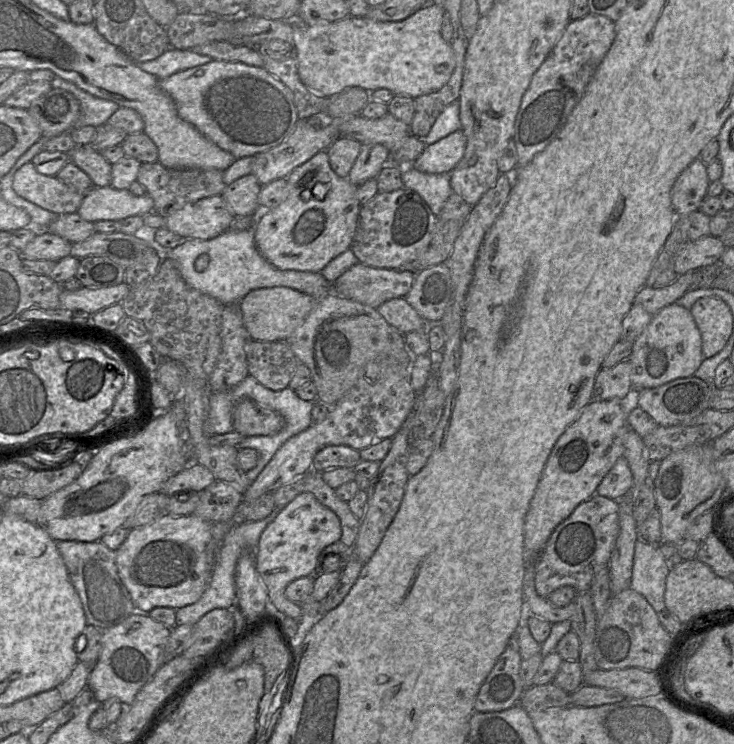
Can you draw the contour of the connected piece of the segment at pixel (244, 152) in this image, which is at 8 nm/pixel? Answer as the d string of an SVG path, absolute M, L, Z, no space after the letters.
M213 59L206 64L172 74L160 80L159 84L173 99L181 119L192 124L236 159L253 157L280 145L294 131L299 120L292 91L264 67Z

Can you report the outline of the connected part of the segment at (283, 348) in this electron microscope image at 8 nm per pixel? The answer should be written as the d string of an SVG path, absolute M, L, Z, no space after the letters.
M249 340L245 353L248 375L274 391L289 386L299 360L285 341Z

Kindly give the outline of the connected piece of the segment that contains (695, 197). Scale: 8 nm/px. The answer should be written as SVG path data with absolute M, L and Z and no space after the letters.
M700 158L694 160L677 177L671 190L672 206L677 217L699 210L709 184L707 165Z

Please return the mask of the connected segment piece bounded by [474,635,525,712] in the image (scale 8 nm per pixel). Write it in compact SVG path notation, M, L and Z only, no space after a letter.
M512 635L477 694L475 712L497 712L519 705L525 691L520 678L521 662L517 636Z

